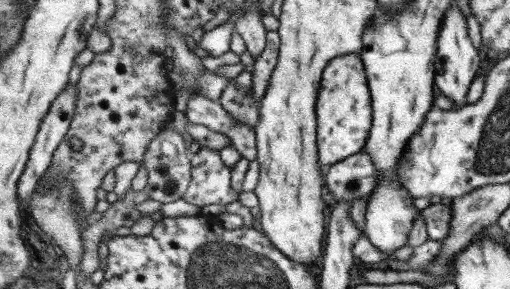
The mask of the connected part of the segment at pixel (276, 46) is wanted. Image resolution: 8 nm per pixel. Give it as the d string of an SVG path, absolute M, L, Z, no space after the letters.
M268 31L267 47L261 58L257 59L256 68L252 71L254 99L262 102L262 98L270 85L273 71L278 65L280 54L280 34L277 31Z

